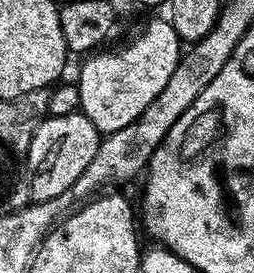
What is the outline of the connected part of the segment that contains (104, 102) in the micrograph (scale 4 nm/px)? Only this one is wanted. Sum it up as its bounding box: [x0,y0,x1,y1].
[80,18,182,134]

